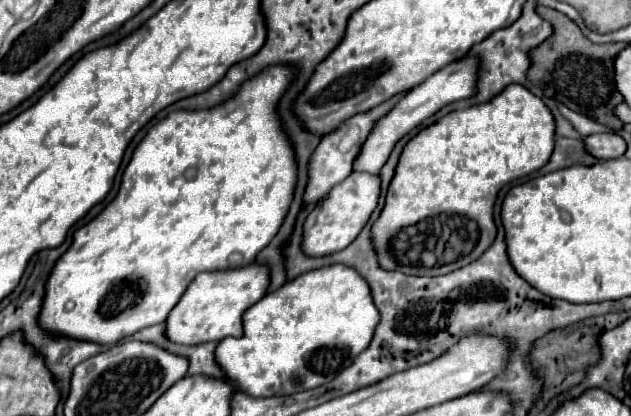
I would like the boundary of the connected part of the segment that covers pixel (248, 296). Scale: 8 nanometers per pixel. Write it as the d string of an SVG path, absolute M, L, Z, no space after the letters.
M249 263L235 271L197 275L179 299L177 307L169 313L169 319L165 321L165 337L179 345L199 345L207 341L221 341L225 337L241 337L241 315L267 293L267 285L269 269L257 263Z

